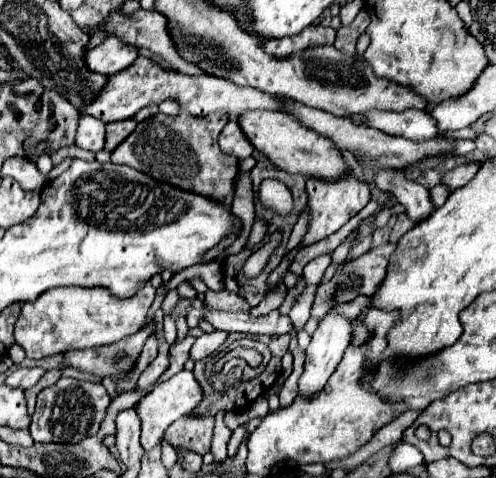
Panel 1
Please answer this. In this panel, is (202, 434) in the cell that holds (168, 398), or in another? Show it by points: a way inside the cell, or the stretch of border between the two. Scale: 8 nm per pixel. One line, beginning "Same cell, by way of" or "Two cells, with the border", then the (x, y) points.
Two cells, with the border (163, 438), (164, 432), (170, 427), (170, 424), (172, 422), (175, 422), (178, 418), (183, 418), (184, 416), (193, 413)

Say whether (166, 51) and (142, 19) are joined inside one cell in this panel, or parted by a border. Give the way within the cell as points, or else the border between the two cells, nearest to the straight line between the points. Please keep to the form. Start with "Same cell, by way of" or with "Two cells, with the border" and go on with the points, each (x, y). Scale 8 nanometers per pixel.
Same cell, by way of (153, 35)

